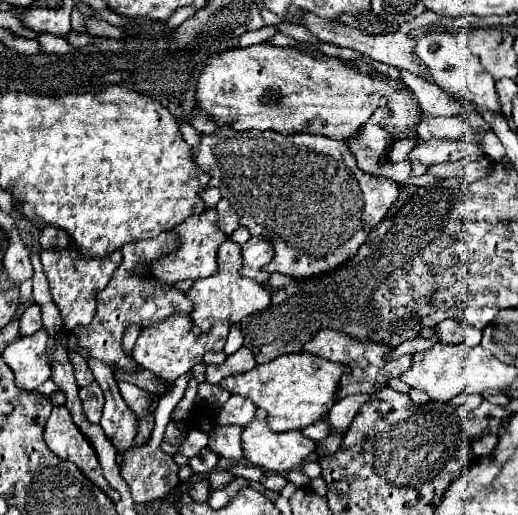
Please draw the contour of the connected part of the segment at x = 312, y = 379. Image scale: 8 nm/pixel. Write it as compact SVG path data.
M292 353L280 355L266 365L256 365L252 371L226 377L222 379L220 387L234 395L242 395L254 405L262 407L268 413L270 429L276 433L286 433L294 429L304 429L314 421L324 419L336 403L340 375L348 371L350 369L342 363L324 361L308 353Z

